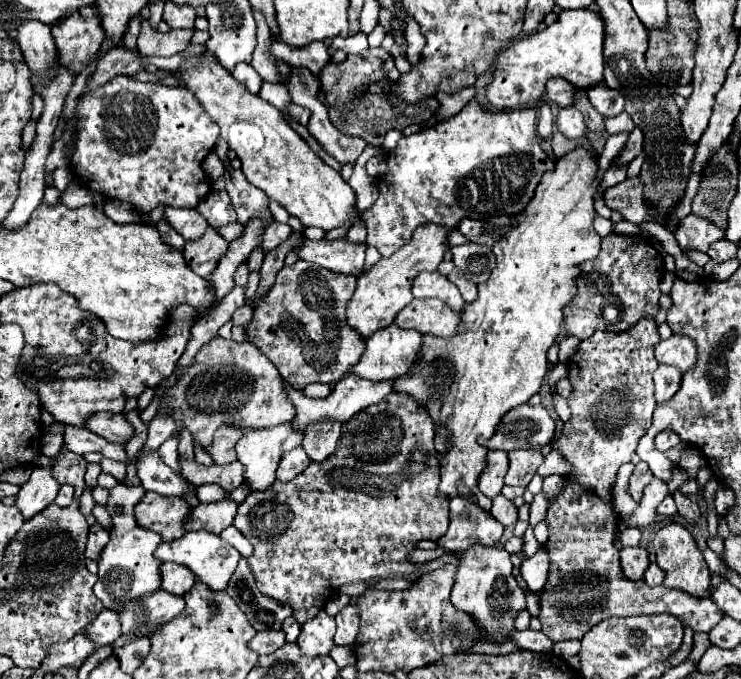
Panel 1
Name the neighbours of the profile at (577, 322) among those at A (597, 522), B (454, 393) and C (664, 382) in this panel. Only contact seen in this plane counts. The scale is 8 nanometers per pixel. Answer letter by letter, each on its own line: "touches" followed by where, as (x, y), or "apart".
A: touches (616, 331)
B: touches (578, 278)
C: apart

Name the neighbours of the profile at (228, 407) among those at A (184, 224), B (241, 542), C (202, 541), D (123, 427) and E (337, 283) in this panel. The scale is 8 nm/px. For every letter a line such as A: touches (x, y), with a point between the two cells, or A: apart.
A: apart
B: apart
C: apart
D: apart
E: touches (267, 358)

